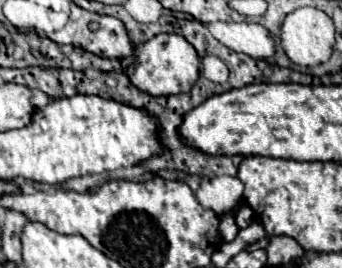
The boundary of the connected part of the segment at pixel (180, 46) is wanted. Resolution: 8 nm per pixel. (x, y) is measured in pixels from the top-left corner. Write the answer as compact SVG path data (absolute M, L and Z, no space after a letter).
M158 34L136 48L136 58L124 72L130 78L132 86L142 90L144 94L150 96L180 94L180 92L188 92L196 84L200 76L200 58L194 46L186 42L186 38L178 34Z

